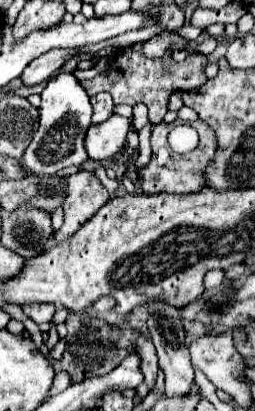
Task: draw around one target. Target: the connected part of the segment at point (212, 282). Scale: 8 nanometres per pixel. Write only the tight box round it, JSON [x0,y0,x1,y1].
[205,269,223,291]

